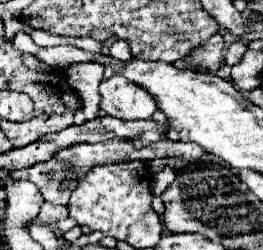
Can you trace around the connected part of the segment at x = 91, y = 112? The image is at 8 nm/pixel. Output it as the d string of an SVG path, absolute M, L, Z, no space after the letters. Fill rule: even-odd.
M76 63L76 65L68 67L66 77L68 77L68 85L84 99L86 119L88 121L96 119L98 111L100 111L98 85L104 77L104 65L100 65L100 63Z

